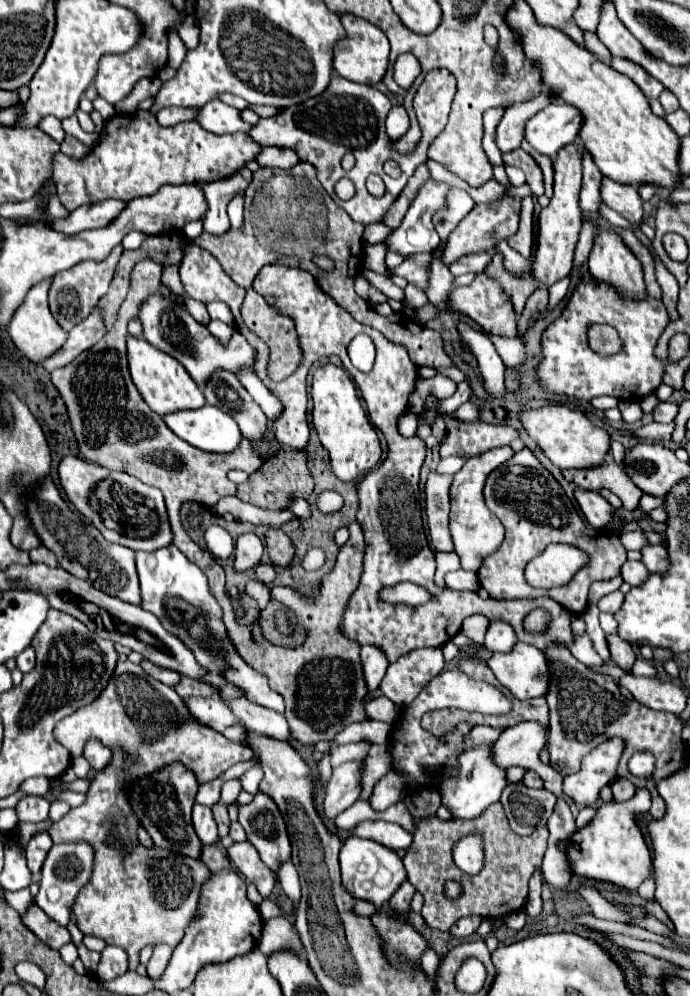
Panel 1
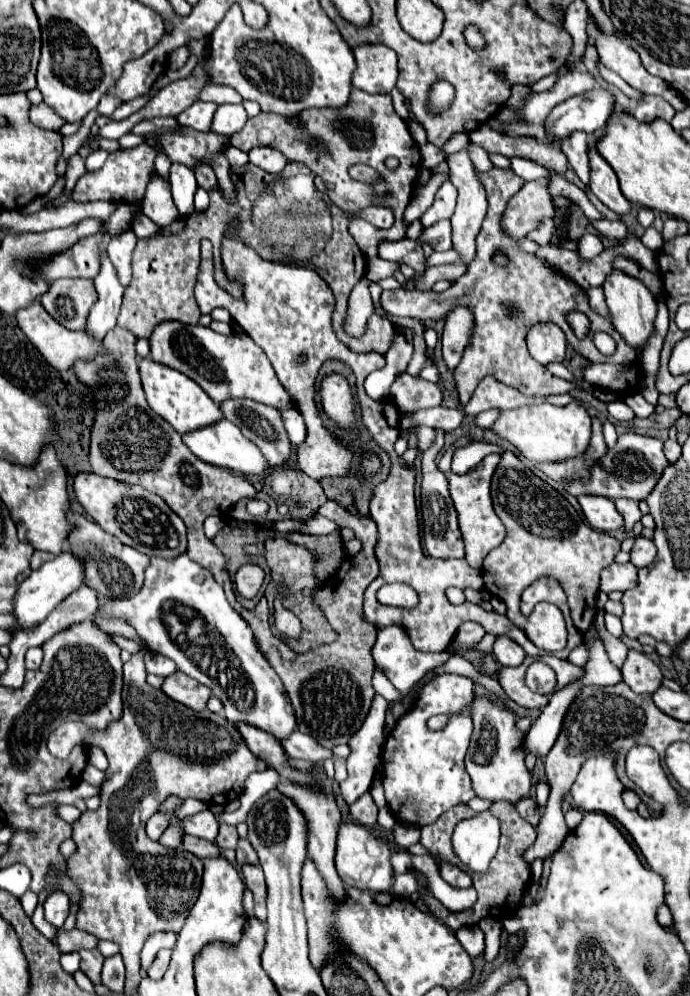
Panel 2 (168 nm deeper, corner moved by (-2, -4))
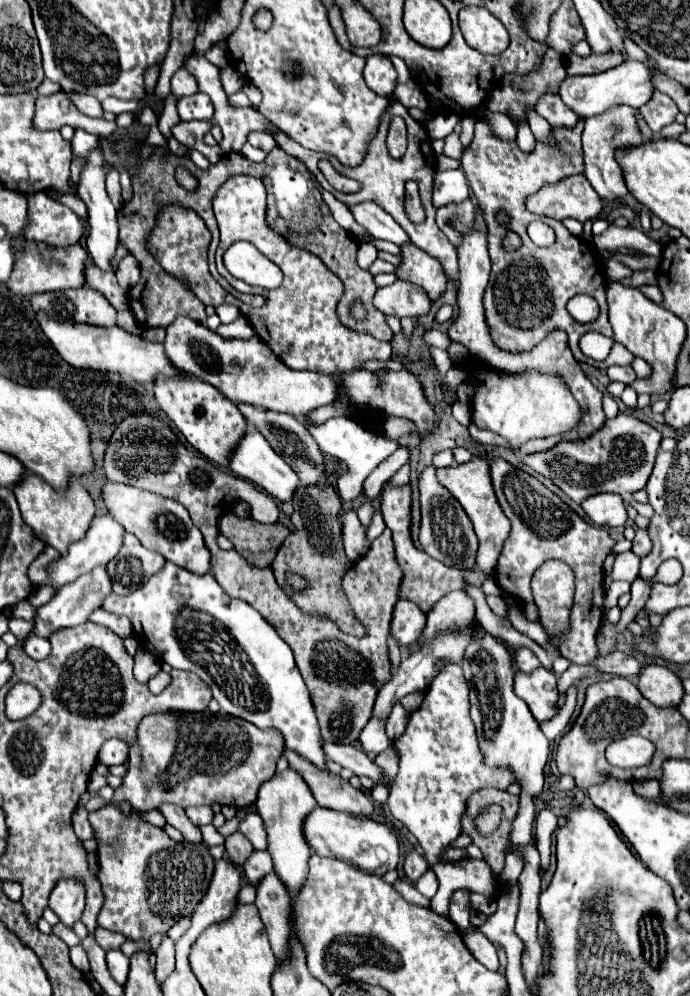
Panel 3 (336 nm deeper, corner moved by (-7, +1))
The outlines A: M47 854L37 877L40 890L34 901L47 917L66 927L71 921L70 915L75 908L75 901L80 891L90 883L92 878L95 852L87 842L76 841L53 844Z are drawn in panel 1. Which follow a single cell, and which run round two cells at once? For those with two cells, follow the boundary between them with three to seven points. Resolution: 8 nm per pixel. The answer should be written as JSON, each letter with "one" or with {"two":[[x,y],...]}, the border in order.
{"A":"one"}

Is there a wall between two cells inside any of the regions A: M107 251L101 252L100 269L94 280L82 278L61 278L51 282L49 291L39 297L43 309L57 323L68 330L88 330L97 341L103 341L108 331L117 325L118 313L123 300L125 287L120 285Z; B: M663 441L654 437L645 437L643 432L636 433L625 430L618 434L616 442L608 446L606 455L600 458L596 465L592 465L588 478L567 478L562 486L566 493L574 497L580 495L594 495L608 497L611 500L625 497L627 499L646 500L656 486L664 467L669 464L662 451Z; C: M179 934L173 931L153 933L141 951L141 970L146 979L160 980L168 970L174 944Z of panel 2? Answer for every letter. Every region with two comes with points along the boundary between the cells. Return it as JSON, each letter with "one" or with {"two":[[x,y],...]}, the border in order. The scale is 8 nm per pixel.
{"A":{"two":[[93,280],[97,296],[89,308],[86,329]]},"B":"one","C":{"two":[[172,950],[167,947],[162,948],[145,971]]}}

